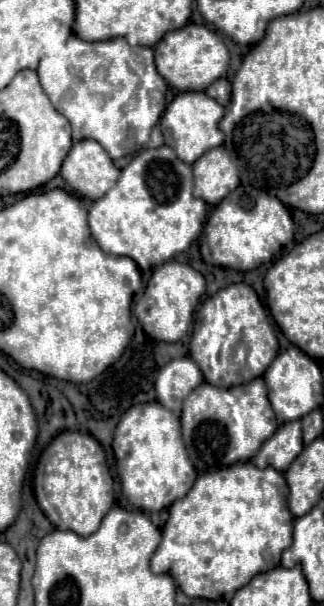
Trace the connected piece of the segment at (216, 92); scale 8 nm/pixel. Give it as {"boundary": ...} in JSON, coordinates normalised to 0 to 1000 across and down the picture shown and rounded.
{"boundary":[[[676,129],[676,135],[651,139],[639,149],[633,149],[651,162],[664,162],[682,175],[701,175],[707,165],[713,165],[713,139],[701,129]]]}

